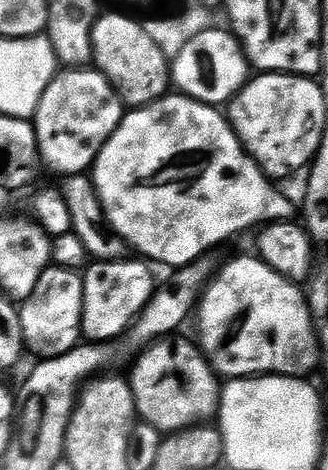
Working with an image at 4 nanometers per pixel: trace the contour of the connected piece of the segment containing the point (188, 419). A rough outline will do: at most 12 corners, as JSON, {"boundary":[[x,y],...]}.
{"boundary":[[163,338],[133,361],[137,415],[162,434],[220,412],[195,341]]}

